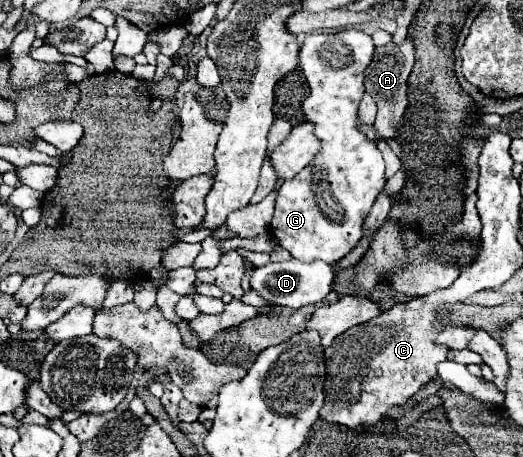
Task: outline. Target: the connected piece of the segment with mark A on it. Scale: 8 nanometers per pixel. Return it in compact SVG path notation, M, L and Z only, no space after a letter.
M406 39L402 45L388 43L384 47L378 47L370 67L366 69L364 85L366 85L366 91L376 99L376 105L378 105L378 115L376 115L374 127L378 131L380 139L384 139L384 141L396 139L396 135L400 131L402 117L408 107L408 75L412 71L412 65L414 65L414 45L412 45L412 39Z

